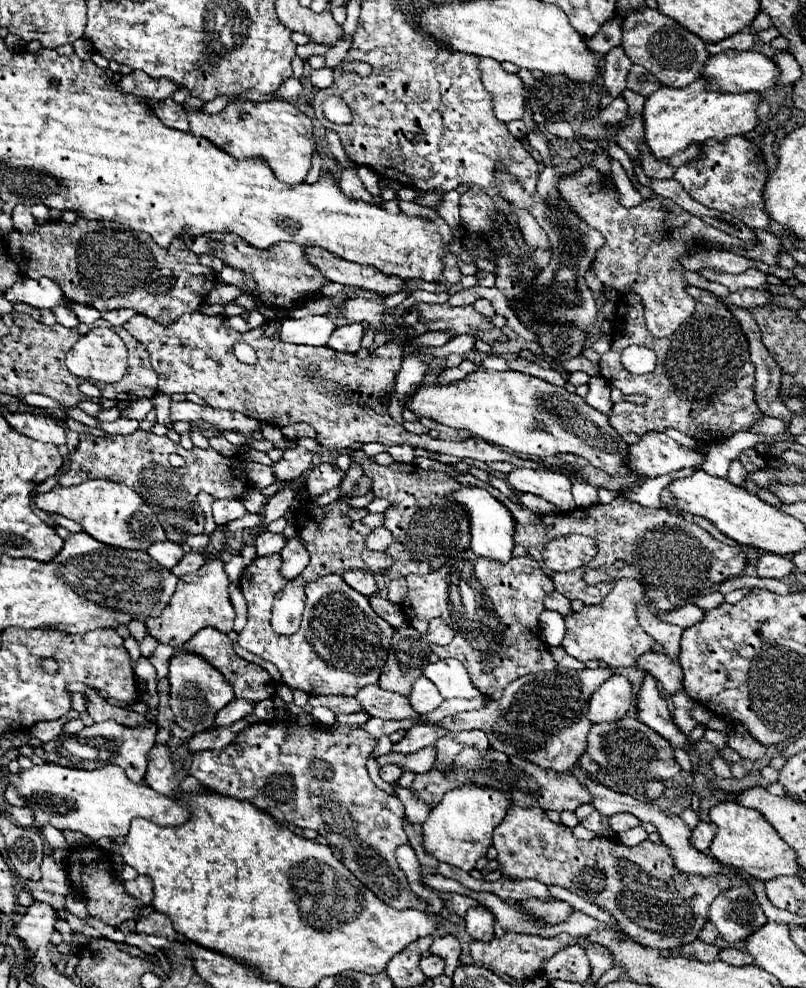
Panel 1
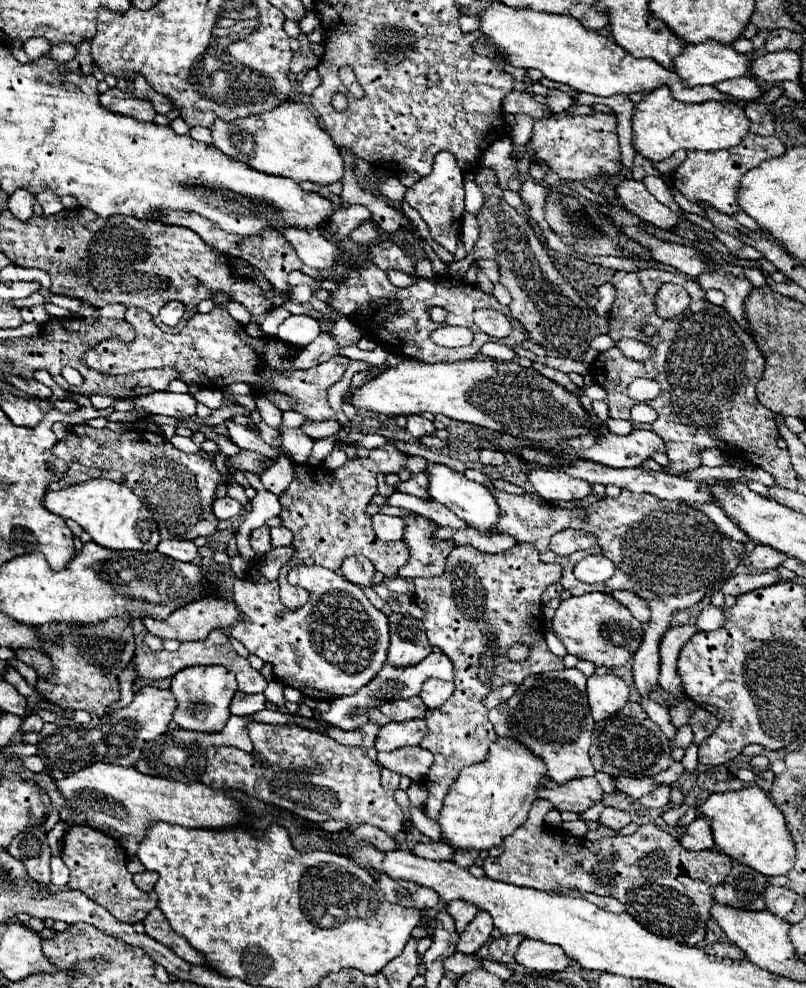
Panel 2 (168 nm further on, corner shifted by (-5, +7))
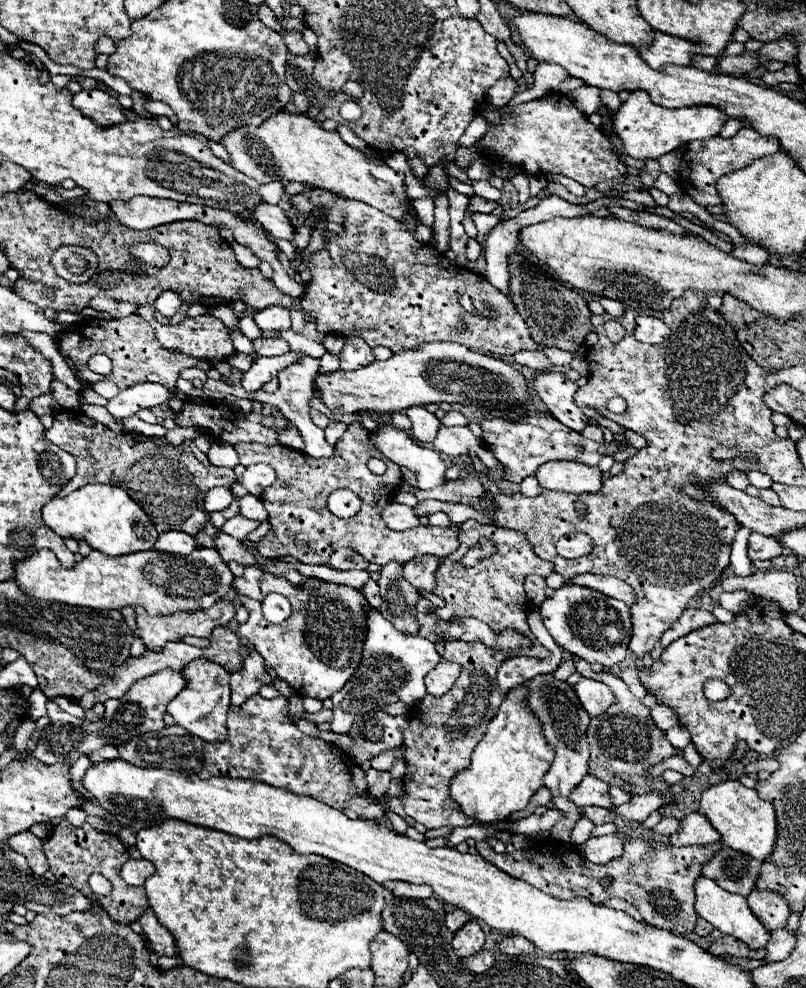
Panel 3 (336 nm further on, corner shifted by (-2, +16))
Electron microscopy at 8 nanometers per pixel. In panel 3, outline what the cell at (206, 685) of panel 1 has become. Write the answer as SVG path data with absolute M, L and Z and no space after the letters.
M193 660L183 670L183 674L187 678L187 688L169 702L167 712L173 716L177 726L187 728L189 734L201 738L203 742L227 740L225 718L227 718L227 710L231 706L231 702L229 702L229 694L231 694L229 672L211 660Z

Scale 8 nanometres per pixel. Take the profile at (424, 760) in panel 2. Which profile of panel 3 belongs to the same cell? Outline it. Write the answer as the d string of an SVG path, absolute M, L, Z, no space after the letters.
M399 748L399 750L395 750L395 752L383 752L383 754L377 756L375 760L371 760L371 768L381 770L381 772L387 772L387 770L391 770L391 766L393 766L393 762L395 762L397 758L403 758L403 752L405 752L405 748Z

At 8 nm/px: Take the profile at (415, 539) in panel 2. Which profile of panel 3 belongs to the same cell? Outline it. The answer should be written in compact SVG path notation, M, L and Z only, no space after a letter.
M429 556L425 564L417 564L415 560L411 560L411 562L407 562L407 564L403 566L403 578L405 578L419 594L423 594L423 592L433 592L433 588L435 588L435 576L433 576L433 574L435 574L437 564L439 564L439 558L435 558L435 556Z

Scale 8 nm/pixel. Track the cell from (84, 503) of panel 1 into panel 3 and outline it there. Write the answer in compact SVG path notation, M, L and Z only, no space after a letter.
M89 484L65 498L55 496L45 504L43 520L61 538L83 540L93 550L99 550L107 556L151 550L159 536L151 518L127 496L127 492L123 492L119 486L109 484Z

